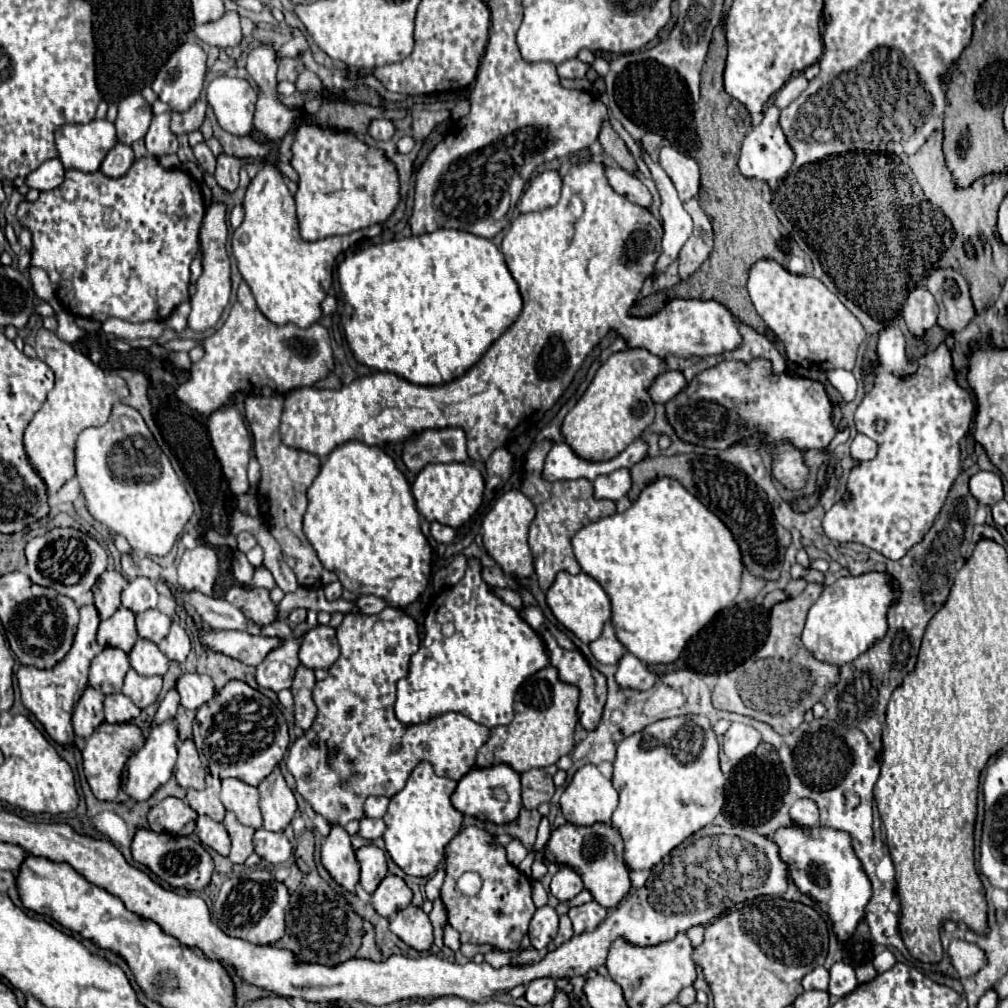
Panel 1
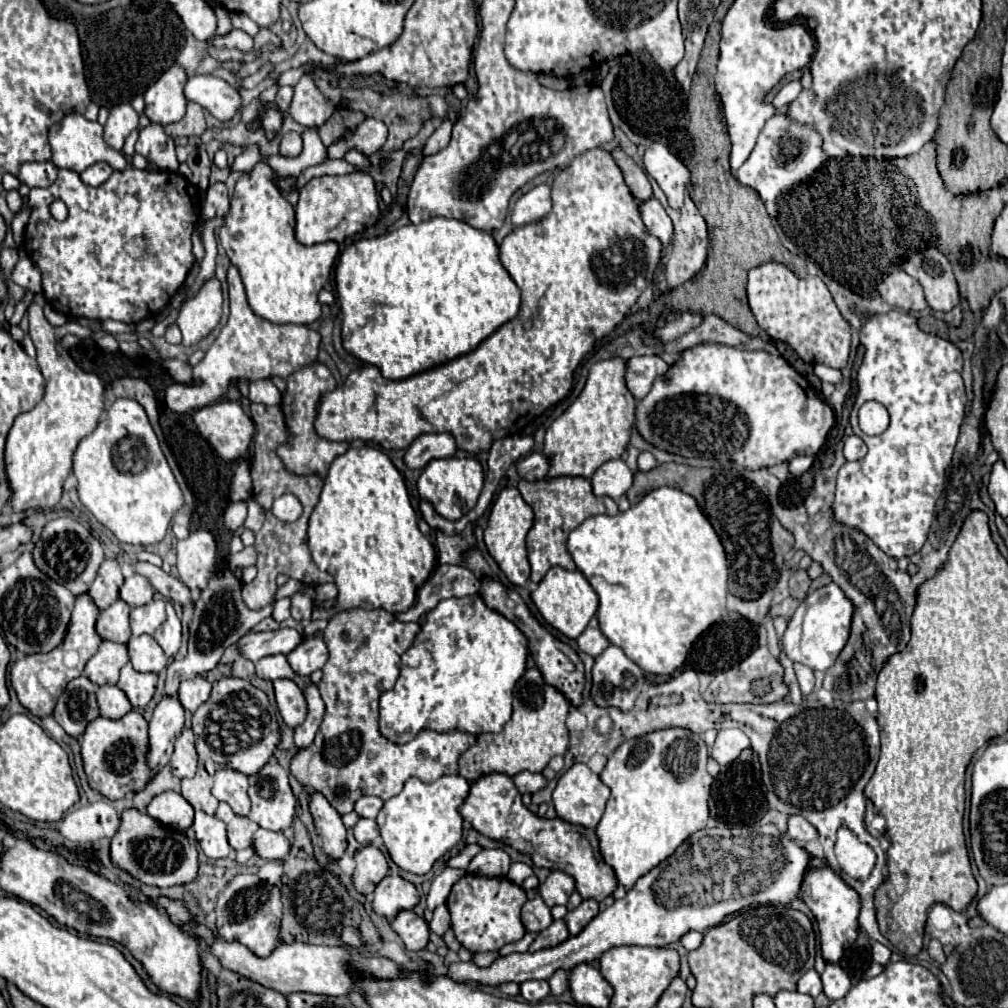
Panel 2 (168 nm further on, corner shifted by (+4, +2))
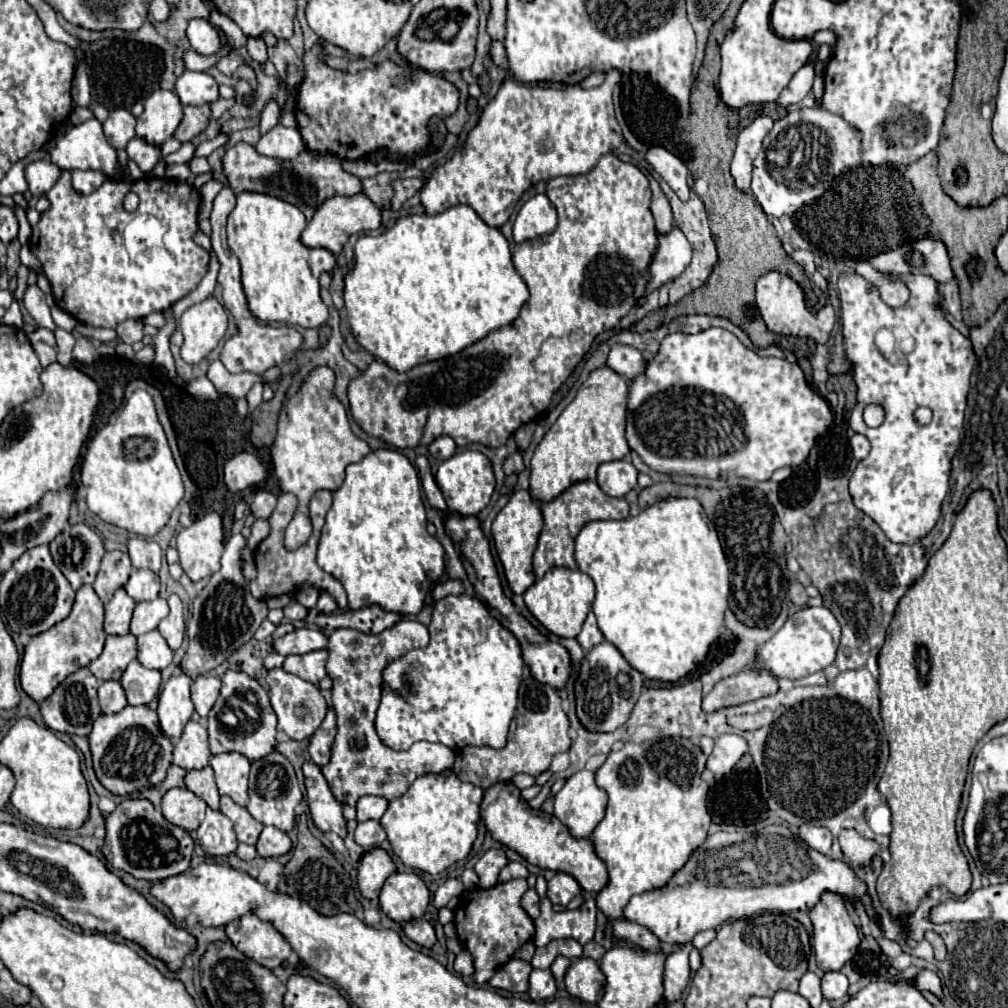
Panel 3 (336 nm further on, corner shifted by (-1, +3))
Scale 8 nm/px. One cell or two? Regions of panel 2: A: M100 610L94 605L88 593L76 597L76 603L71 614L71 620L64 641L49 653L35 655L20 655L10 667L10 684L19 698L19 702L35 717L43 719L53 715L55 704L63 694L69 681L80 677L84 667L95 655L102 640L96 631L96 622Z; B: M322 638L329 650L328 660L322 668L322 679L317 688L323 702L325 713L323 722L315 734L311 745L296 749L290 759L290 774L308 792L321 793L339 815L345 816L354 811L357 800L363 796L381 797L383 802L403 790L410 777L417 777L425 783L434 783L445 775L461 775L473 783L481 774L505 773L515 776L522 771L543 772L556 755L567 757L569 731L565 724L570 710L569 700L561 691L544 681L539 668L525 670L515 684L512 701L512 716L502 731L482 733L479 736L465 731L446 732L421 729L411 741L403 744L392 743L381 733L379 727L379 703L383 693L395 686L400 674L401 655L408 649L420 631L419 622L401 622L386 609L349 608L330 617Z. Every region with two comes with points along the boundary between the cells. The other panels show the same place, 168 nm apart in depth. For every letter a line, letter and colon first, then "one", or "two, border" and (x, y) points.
A: one
B: two, border (477, 736), (474, 743), (458, 759), (458, 774)

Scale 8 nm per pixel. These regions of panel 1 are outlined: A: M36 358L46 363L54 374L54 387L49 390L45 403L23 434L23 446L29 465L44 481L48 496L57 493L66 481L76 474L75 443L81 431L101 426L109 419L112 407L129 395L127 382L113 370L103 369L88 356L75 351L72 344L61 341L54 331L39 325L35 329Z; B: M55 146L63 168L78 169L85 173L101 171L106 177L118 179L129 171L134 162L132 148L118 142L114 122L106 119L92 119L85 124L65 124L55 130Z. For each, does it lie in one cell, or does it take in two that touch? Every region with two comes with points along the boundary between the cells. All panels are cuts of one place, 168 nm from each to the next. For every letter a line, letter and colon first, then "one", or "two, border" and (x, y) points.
A: one
B: two, border (117, 141), (104, 155), (98, 169)

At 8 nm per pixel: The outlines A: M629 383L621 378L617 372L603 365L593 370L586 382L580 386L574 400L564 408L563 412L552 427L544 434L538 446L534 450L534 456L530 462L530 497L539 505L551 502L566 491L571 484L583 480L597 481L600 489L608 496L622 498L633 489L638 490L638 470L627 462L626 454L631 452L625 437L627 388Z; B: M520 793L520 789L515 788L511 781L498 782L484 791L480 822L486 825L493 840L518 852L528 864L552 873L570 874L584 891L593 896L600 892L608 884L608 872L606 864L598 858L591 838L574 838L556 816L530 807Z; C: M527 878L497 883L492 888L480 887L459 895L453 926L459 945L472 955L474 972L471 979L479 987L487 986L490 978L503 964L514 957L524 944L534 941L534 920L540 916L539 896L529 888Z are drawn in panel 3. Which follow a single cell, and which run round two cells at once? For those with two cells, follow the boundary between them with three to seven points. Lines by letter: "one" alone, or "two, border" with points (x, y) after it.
A: two, border (623, 459), (603, 462), (596, 469), (597, 480)
B: one
C: two, border (528, 887), (521, 894), (519, 905), (533, 921)

